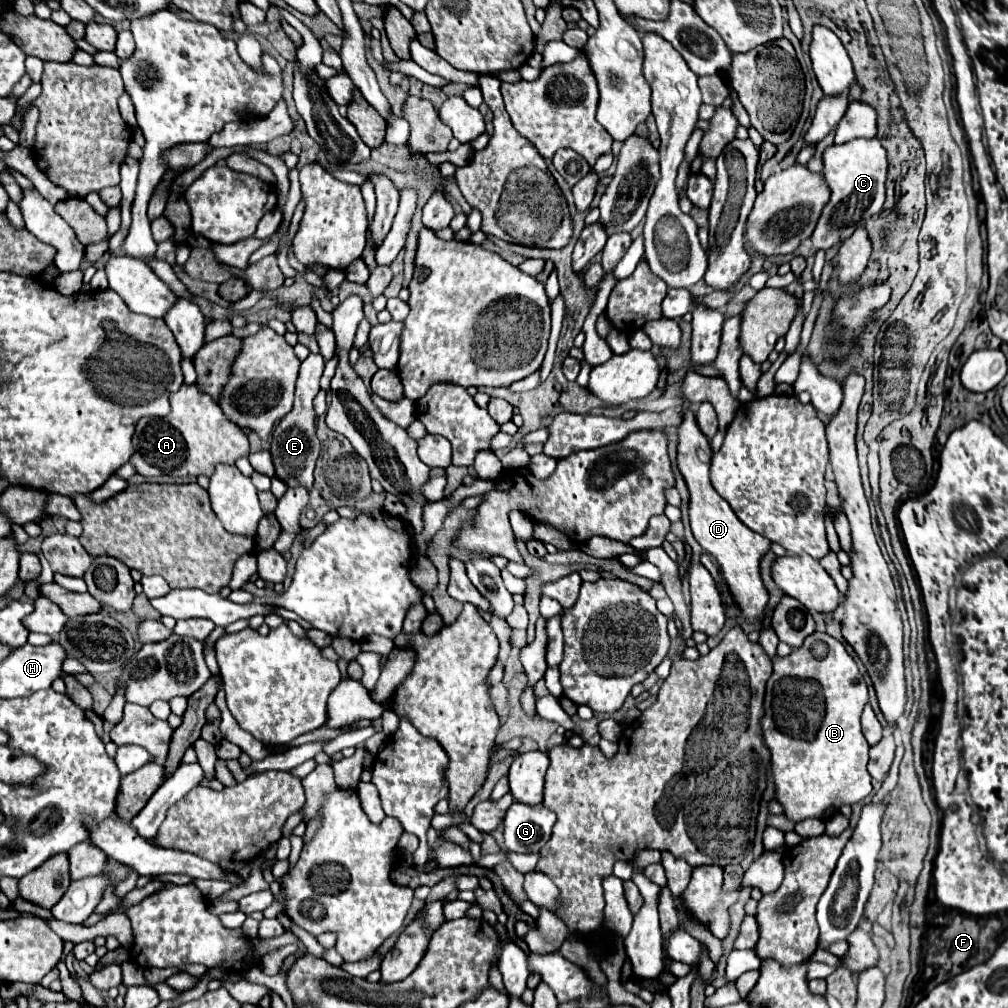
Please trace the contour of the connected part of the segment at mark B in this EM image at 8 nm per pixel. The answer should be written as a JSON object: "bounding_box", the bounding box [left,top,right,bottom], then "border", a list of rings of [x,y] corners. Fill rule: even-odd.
{"bounding_box":[761,632,873,822],"border":[[[813,632],[803,646],[795,648],[789,656],[777,656],[773,660],[773,674],[767,680],[765,692],[765,716],[761,718],[763,742],[771,752],[771,770],[775,782],[775,798],[783,806],[783,814],[791,822],[807,818],[829,820],[839,812],[843,804],[857,804],[865,800],[873,786],[867,772],[869,742],[861,732],[861,712],[867,704],[867,684],[849,656],[845,646],[825,632]]]}

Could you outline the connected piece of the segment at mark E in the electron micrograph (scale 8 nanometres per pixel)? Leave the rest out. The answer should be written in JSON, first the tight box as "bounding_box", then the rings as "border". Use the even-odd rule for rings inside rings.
{"bounding_box":[271,354,323,486],"border":[[[309,354],[305,362],[301,362],[297,386],[295,386],[295,406],[293,410],[279,422],[279,426],[273,432],[273,442],[271,442],[271,456],[275,462],[277,476],[283,478],[289,486],[313,486],[313,468],[315,460],[319,456],[321,444],[315,436],[315,412],[313,412],[313,398],[319,392],[319,378],[323,370],[323,356],[321,354]]]}

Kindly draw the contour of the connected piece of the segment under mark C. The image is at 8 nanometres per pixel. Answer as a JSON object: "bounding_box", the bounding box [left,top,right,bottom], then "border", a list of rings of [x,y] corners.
{"bounding_box":[811,138,887,250],"border":[[[877,138],[873,140],[851,140],[839,146],[829,146],[823,152],[823,182],[831,190],[831,198],[821,212],[821,218],[811,236],[815,250],[827,250],[835,244],[841,244],[859,222],[869,220],[879,214],[885,202],[885,176],[887,176],[887,154]]]}

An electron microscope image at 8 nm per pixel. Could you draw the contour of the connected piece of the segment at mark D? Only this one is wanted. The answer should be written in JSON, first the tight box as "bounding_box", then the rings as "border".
{"bounding_box":[677,404,771,622],"border":[[[683,404],[681,414],[683,414],[683,420],[679,424],[677,468],[683,474],[689,490],[689,518],[691,518],[693,536],[703,546],[703,550],[709,552],[719,562],[725,582],[729,584],[729,590],[735,596],[735,602],[741,606],[741,616],[747,618],[749,622],[755,622],[769,600],[769,594],[759,576],[759,560],[769,550],[771,542],[761,534],[755,534],[753,530],[749,530],[735,516],[733,508],[717,494],[717,490],[713,490],[713,484],[709,480],[709,466],[711,466],[709,438],[701,434],[701,428],[697,426],[695,414],[689,404]]]}

